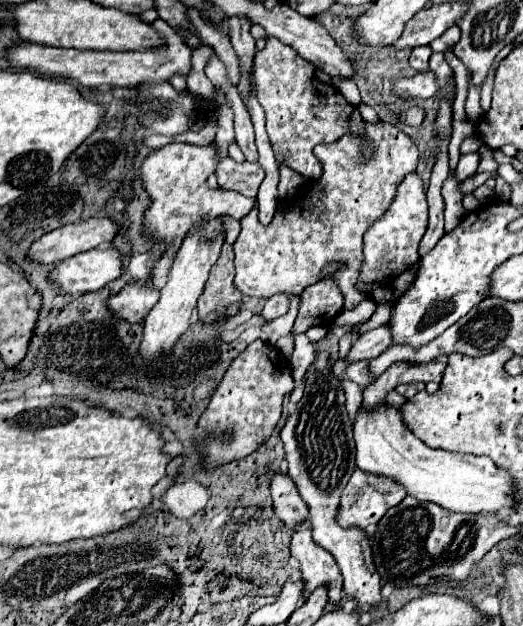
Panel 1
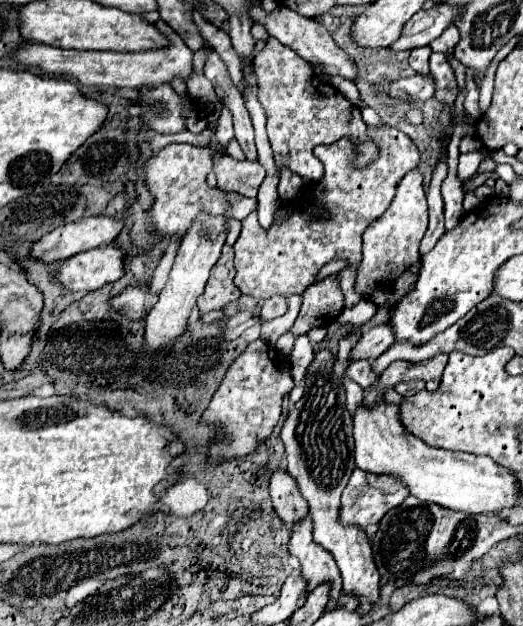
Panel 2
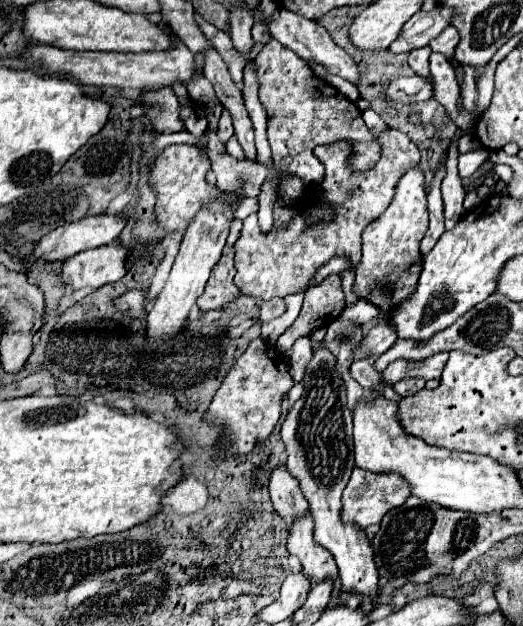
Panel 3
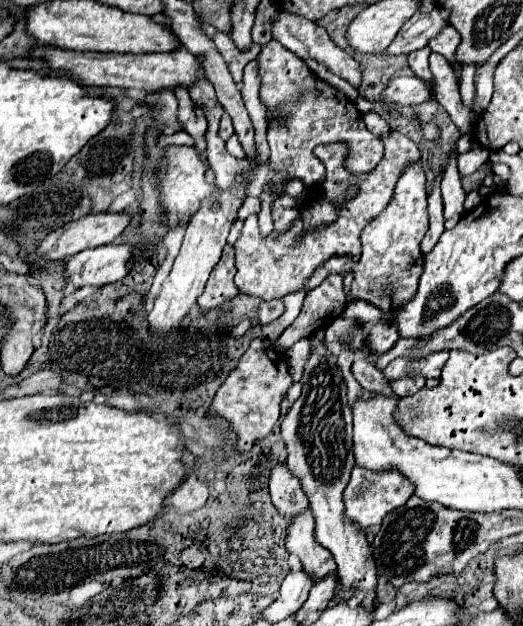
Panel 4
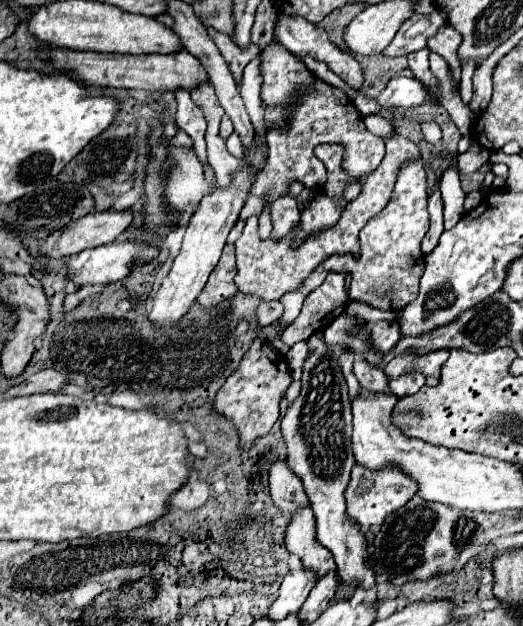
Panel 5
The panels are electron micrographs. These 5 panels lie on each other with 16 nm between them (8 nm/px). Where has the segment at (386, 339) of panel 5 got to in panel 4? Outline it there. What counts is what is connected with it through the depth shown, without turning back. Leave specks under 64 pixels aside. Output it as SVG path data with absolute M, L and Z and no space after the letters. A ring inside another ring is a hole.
M378 322L370 330L368 346L372 348L372 352L384 354L396 344L398 338L400 338L400 334L398 334L398 326L396 324L392 324L392 322Z

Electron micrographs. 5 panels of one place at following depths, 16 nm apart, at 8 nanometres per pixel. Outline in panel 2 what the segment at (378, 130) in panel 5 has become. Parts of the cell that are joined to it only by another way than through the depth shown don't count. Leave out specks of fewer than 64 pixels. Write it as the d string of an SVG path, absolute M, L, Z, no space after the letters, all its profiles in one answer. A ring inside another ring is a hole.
M362 108L362 118L364 118L366 126L372 126L372 128L382 128L384 126L380 116L372 108Z

